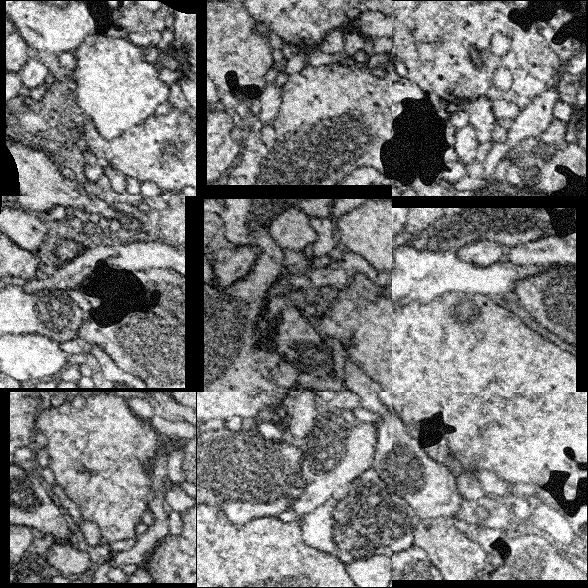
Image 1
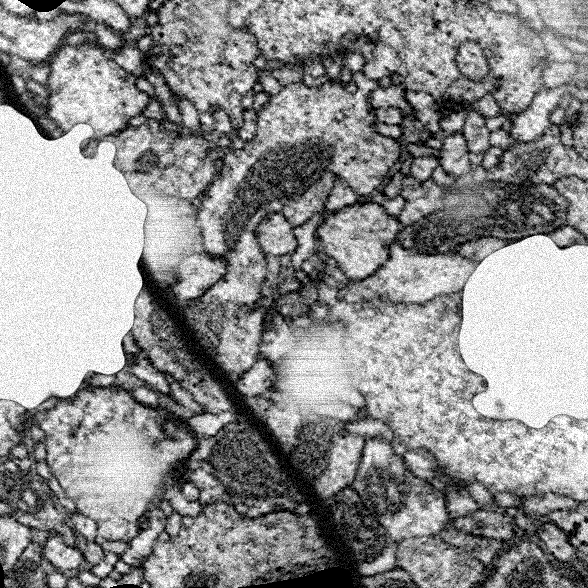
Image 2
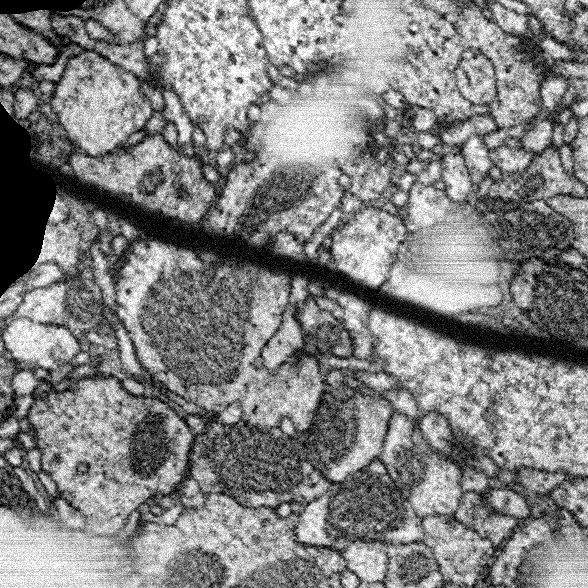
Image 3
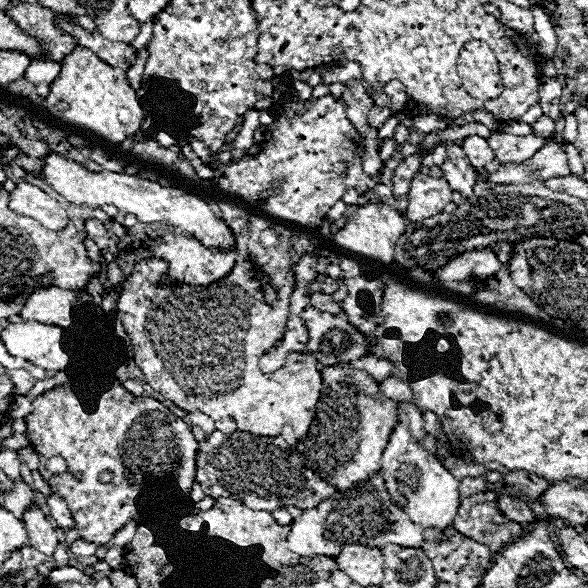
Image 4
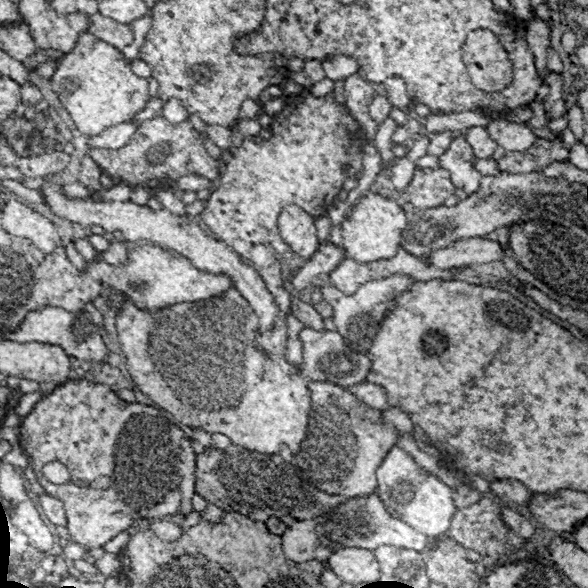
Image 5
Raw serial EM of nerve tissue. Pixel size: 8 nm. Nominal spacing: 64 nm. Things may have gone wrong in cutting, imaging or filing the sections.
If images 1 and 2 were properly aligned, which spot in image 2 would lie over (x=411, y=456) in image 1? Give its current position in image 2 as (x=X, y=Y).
(x=397, y=475)

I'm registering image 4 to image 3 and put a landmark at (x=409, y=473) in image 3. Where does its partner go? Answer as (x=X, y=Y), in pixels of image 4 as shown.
(x=408, y=480)

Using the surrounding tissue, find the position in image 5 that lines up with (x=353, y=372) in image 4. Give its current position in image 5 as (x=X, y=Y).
(x=343, y=396)

